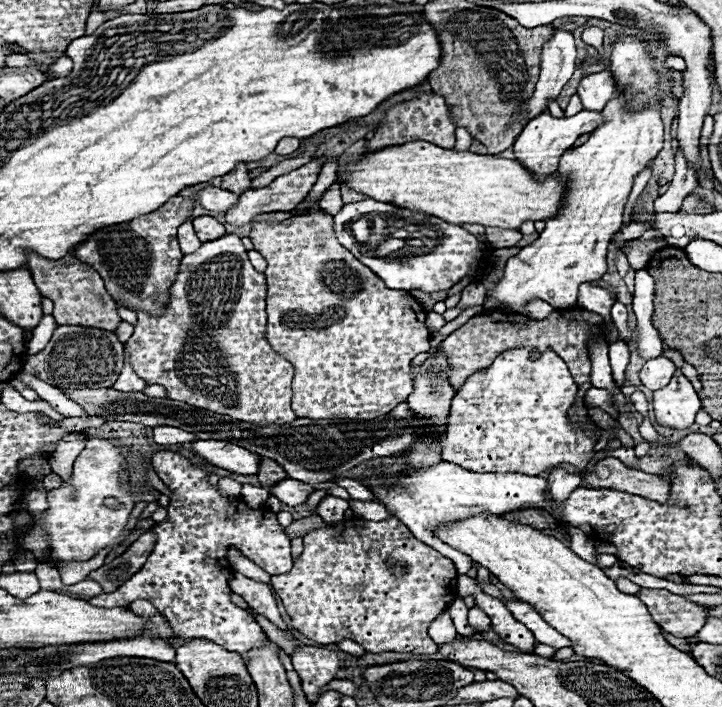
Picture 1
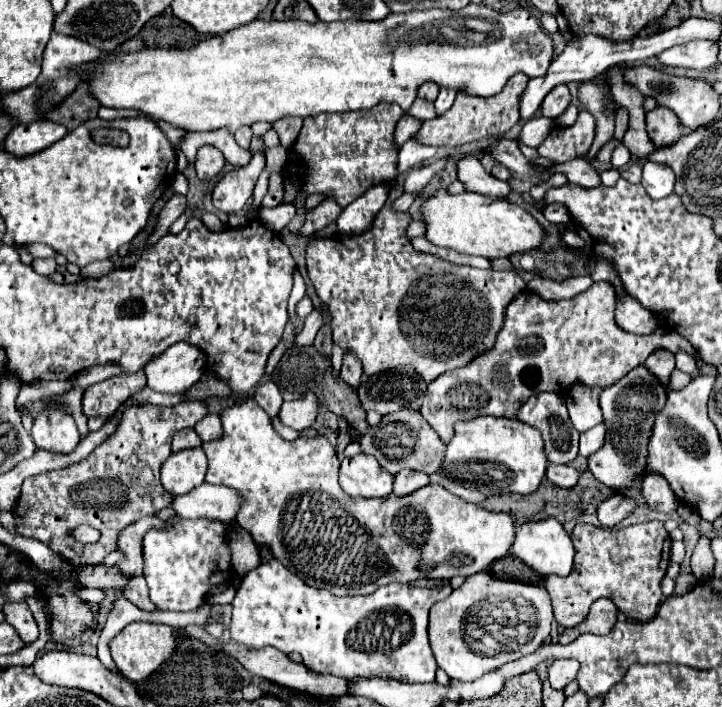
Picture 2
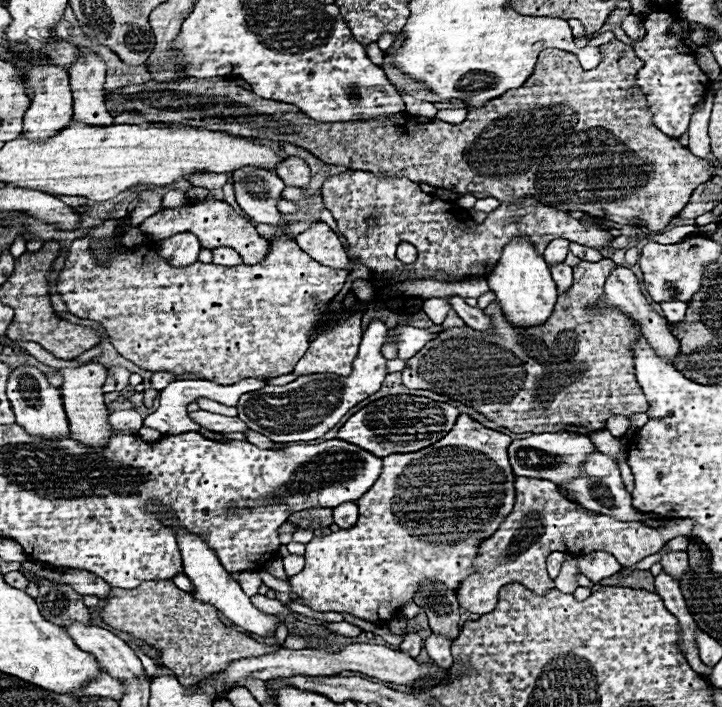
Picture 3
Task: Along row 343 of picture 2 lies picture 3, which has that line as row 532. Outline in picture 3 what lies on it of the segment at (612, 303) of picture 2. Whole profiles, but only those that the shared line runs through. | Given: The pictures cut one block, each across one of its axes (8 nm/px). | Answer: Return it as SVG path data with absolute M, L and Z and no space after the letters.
M516 478L516 502L508 520L502 528L494 532L480 546L480 556L476 558L476 576L468 576L464 584L456 590L462 608L474 614L488 614L496 608L498 590L508 582L522 582L536 594L544 594L552 588L552 580L546 572L546 558L554 550L564 550L568 554L588 554L588 552L610 552L624 568L634 566L642 558L658 552L668 540L676 536L688 536L692 530L692 520L670 520L666 526L648 528L642 524L624 524L612 520L610 516L600 516L570 502L562 488L554 482L538 478Z

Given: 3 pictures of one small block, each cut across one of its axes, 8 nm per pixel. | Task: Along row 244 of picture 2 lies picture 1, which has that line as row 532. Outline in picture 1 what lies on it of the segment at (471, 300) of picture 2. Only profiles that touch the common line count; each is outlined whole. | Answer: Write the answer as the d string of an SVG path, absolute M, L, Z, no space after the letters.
M350 518L336 524L322 524L304 536L304 552L286 574L272 576L270 584L280 596L292 618L292 628L318 644L336 644L342 638L358 642L366 652L412 652L434 654L438 646L428 636L428 626L456 600L454 562L436 552L432 546L414 538L398 520L364 520Z

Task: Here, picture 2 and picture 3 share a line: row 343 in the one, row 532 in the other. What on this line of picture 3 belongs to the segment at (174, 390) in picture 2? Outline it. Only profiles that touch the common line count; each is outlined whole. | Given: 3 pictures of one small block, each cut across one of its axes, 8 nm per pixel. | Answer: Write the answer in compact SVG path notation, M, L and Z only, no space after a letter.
M184 528L178 530L178 544L180 544L180 552L182 552L182 560L184 560L184 572L186 576L192 580L194 584L194 598L200 602L208 602L208 604L216 604L216 608L236 626L258 634L258 636L268 636L272 632L276 632L278 626L286 624L280 616L274 614L266 614L262 610L258 610L256 606L252 606L250 598L242 592L240 584L224 570L224 566L220 564L218 556L202 542L196 540L196 536L188 536L188 532L184 532Z

